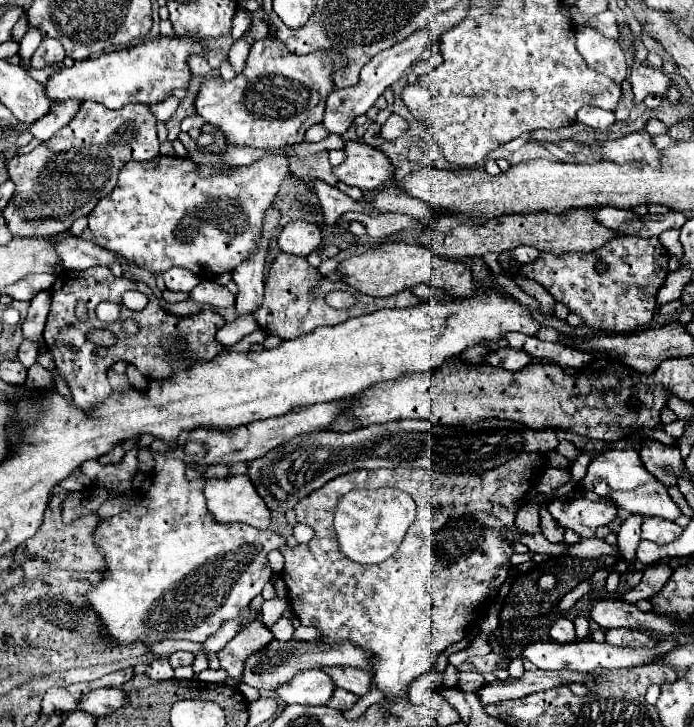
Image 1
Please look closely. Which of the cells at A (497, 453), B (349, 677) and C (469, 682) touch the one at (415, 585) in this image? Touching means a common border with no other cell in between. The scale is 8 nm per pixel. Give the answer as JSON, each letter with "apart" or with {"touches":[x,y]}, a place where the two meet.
{"A":{"touches":[379,468]},"B":{"touches":[372,677]},"C":"apart"}

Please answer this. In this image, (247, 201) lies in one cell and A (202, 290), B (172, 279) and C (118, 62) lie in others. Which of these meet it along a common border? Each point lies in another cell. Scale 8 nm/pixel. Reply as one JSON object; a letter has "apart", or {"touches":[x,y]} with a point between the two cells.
{"A":{"touches":[208,278]},"B":{"touches":[184,268]},"C":"apart"}

